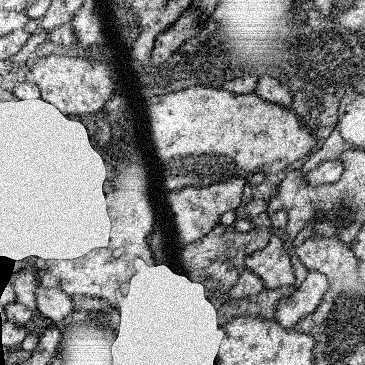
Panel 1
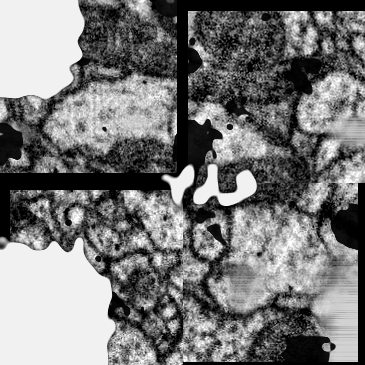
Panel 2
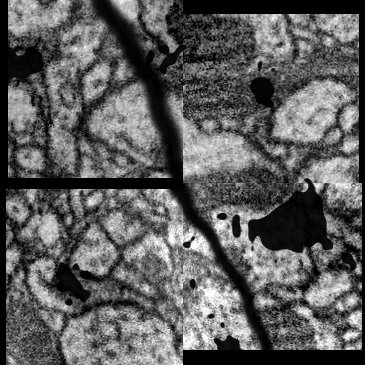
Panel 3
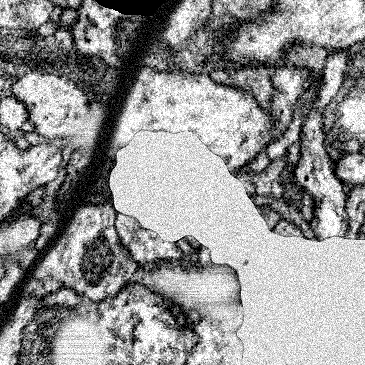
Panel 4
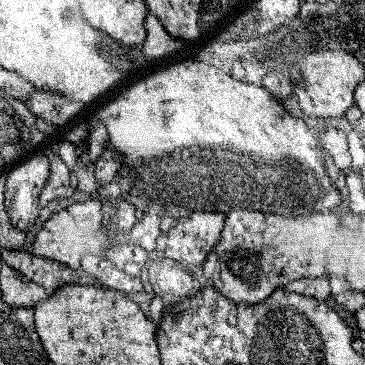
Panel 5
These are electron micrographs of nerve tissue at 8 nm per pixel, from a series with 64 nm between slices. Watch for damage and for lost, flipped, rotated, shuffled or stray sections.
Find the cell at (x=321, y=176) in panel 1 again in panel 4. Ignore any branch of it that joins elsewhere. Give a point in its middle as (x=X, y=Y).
(x=352, y=169)

